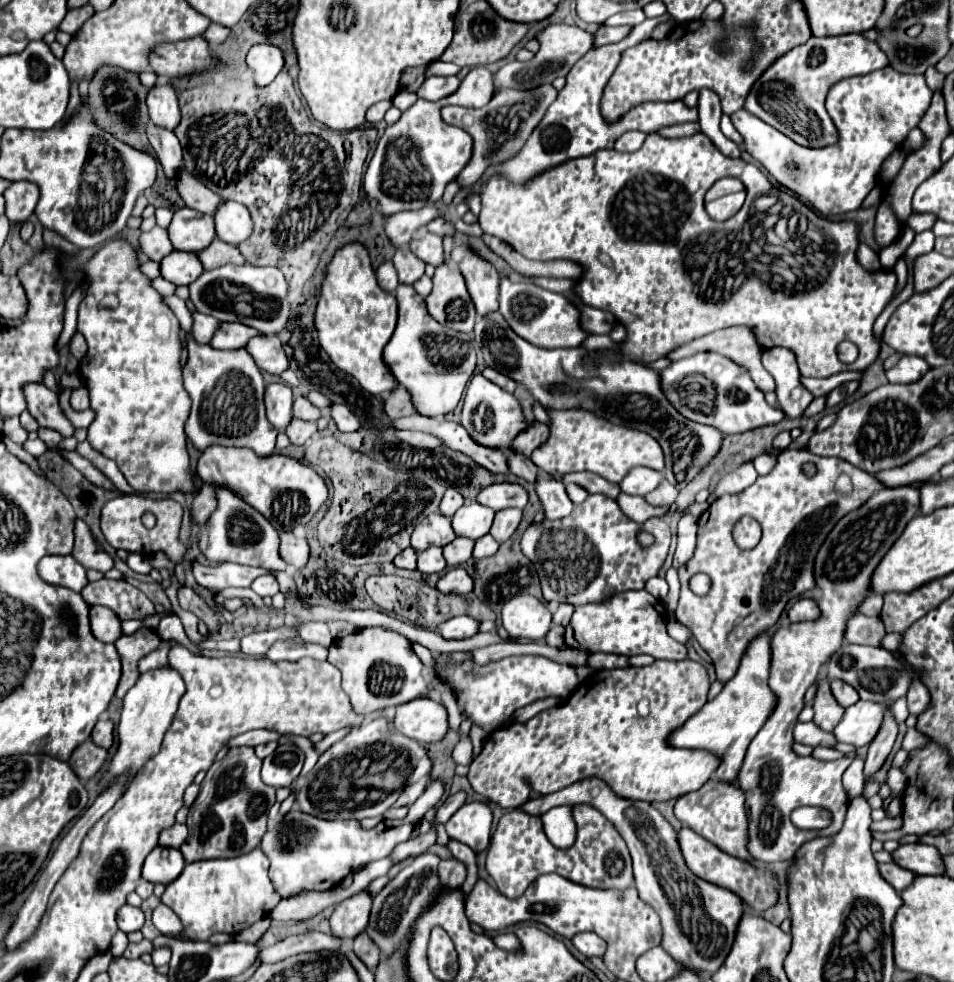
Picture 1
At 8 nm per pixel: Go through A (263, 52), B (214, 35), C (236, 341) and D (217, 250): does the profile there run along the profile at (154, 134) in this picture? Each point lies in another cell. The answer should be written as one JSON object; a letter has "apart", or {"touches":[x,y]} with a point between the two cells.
{"A":"apart","B":"apart","C":"apart","D":"apart"}

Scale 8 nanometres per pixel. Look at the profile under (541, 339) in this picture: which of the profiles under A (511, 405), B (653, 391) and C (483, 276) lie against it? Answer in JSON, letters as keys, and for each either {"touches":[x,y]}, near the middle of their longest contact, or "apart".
{"A":"apart","B":{"touches":[531,342]},"C":{"touches":[498,293]}}

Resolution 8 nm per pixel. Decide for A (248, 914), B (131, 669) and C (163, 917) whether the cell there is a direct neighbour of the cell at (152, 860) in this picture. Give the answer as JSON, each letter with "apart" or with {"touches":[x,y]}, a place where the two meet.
{"A":{"touches":[177,877]},"B":"apart","C":"apart"}

